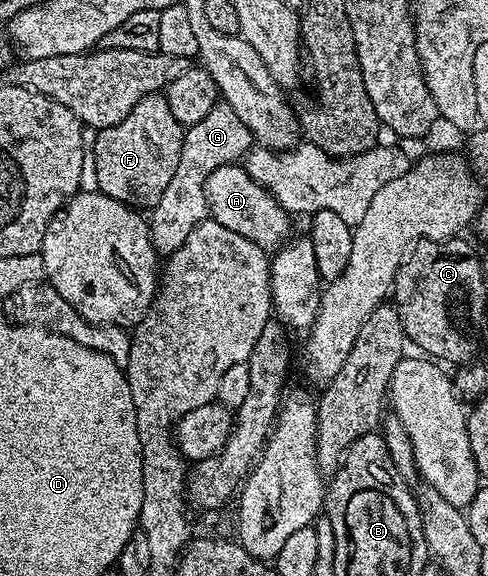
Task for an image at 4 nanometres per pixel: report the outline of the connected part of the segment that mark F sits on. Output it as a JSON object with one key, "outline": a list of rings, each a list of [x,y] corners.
{"outline":[[[164,95],[144,96],[119,122],[96,133],[97,141],[92,141],[95,150],[95,174],[99,177],[98,192],[115,198],[119,202],[138,210],[152,210],[163,198],[163,190],[175,178],[179,158],[183,150],[185,128],[175,122],[171,106],[167,106]]]}

